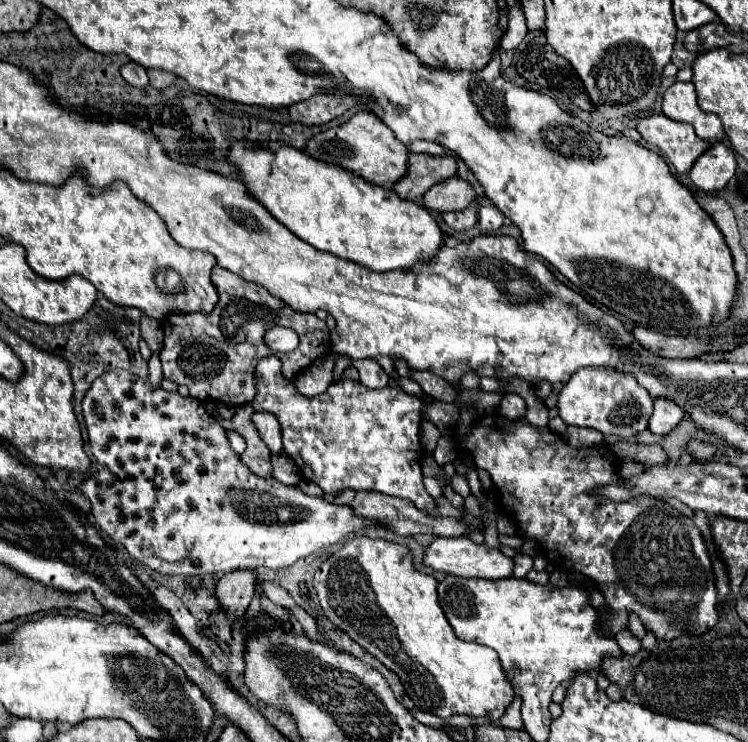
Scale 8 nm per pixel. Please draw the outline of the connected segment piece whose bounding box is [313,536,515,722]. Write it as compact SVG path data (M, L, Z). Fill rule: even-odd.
M363 536L353 538L319 566L313 586L317 590L325 616L337 628L349 634L357 644L361 644L367 652L371 652L377 660L381 660L387 668L391 668L401 678L401 684L405 686L409 698L419 710L435 714L439 718L465 714L473 718L489 718L491 722L499 722L507 706L513 702L515 692L499 664L497 652L493 652L493 648L485 648L475 642L465 642L455 636L437 602L437 580L413 568L411 552L405 546ZM367 580L383 612L367 612Z

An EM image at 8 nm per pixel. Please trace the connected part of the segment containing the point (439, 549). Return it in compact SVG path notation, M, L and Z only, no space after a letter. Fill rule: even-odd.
M463 536L463 538L435 538L425 548L423 564L433 568L433 570L455 574L455 576L463 576L463 578L499 580L499 578L509 578L511 572L513 572L513 560L511 558L507 558L499 550L493 550L493 548L487 548L487 546L479 546L479 544L471 542L467 536Z

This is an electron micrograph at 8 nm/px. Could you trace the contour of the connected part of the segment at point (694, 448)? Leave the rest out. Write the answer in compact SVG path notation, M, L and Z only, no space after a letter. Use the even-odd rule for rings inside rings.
M693 440L693 442L689 444L689 450L691 450L691 454L693 454L697 460L705 460L705 458L709 458L709 456L713 456L713 454L717 452L715 446L707 446L707 444L701 444L701 442L697 442L697 440Z

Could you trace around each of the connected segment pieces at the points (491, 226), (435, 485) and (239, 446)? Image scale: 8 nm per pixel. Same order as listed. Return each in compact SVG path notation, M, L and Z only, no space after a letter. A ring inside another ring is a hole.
M493 206L479 208L479 228L481 232L495 232L503 226L503 214Z
M423 476L423 486L427 488L427 492L429 492L433 498L439 498L439 496L443 496L443 482L439 482L437 478Z
M227 430L227 438L229 438L231 448L233 448L235 454L241 454L241 452L245 450L245 438L243 438L239 432L235 432L235 430Z

